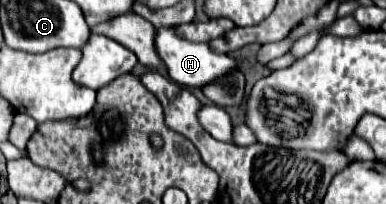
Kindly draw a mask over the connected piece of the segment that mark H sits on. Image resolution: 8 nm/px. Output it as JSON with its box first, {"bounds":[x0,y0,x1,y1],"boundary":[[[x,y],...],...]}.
{"bounds":[156,27,240,87],"boundary":[[[172,27],[158,29],[156,51],[158,51],[160,59],[164,59],[170,79],[184,87],[206,87],[208,83],[214,83],[216,79],[220,79],[240,67],[234,57],[218,55],[218,53],[210,51],[210,47],[206,43],[188,43],[186,39],[178,39],[176,33],[172,31]]]}

